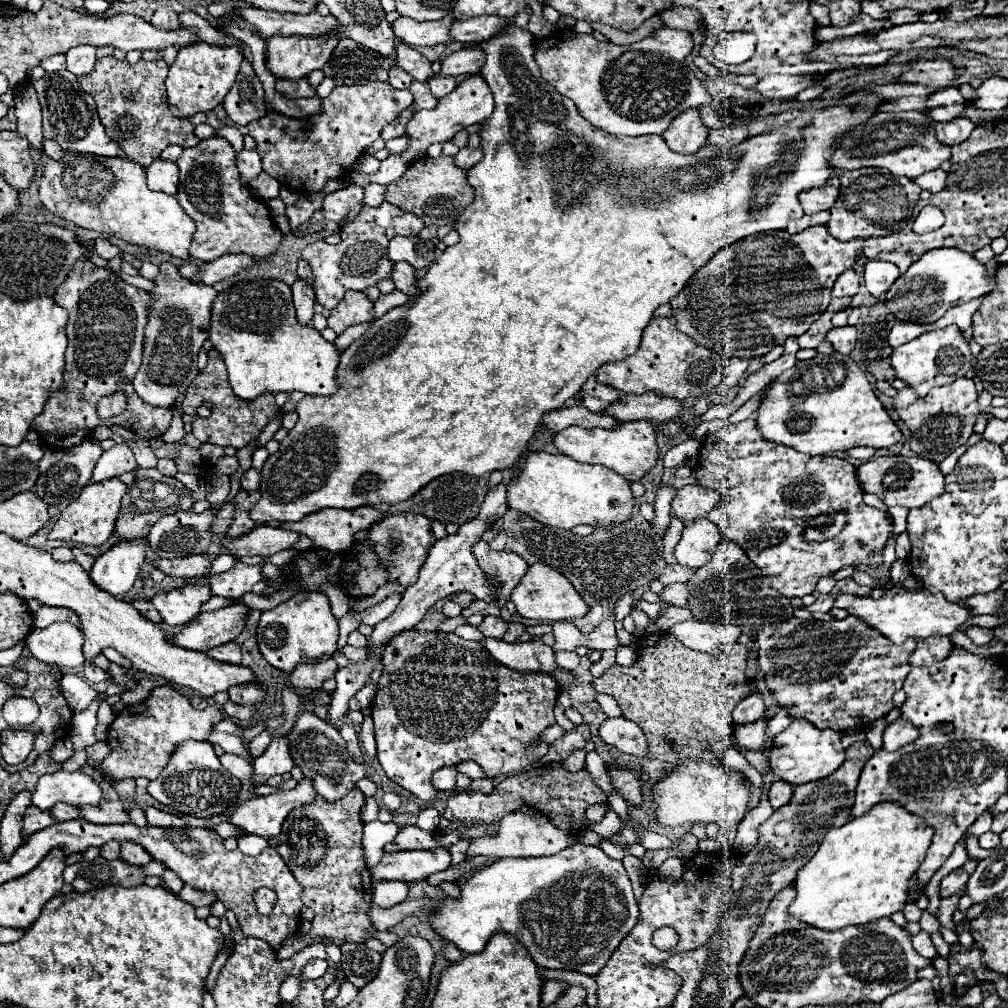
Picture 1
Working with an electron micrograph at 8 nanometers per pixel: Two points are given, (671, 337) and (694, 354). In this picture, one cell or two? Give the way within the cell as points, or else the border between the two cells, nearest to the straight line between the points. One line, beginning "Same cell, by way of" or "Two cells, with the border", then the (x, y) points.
Same cell, by way of (693, 353)

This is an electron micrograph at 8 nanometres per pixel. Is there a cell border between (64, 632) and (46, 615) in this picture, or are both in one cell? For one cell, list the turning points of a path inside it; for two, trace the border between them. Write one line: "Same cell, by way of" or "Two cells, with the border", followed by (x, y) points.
Two cells, with the border (34, 628), (47, 628), (49, 627), (49, 625), (57, 624), (60, 622), (71, 623), (71, 625), (74, 625), (75, 627), (79, 628)

